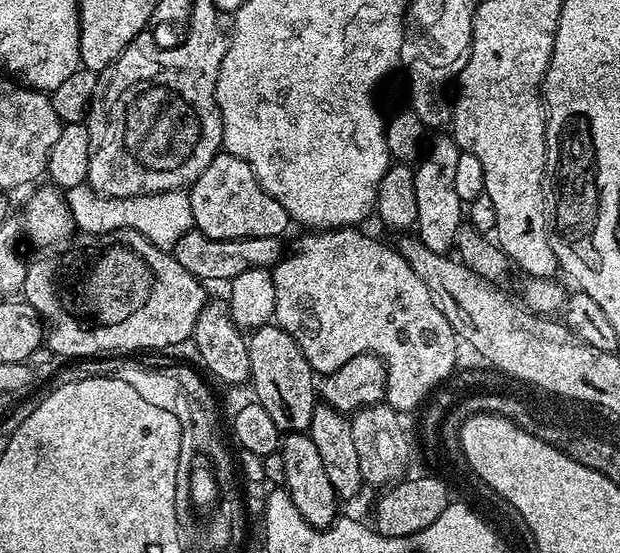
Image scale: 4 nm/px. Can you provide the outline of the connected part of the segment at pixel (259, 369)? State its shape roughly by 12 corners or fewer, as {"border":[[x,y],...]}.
{"border":[[275,322],[247,337],[255,403],[307,432],[318,380]]}

